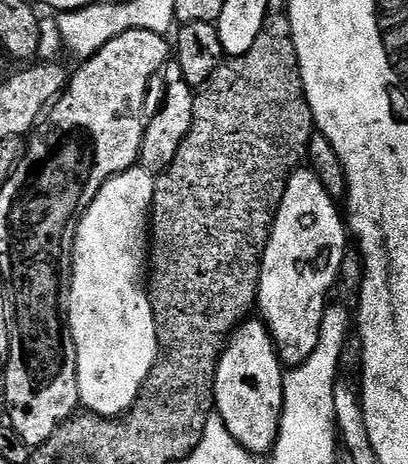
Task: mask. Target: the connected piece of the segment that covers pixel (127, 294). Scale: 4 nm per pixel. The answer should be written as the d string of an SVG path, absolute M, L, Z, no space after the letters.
M139 165L121 171L101 186L95 201L91 201L77 225L67 322L77 354L80 406L95 415L120 417L131 410L159 354L157 326L147 286L154 182L154 175Z

